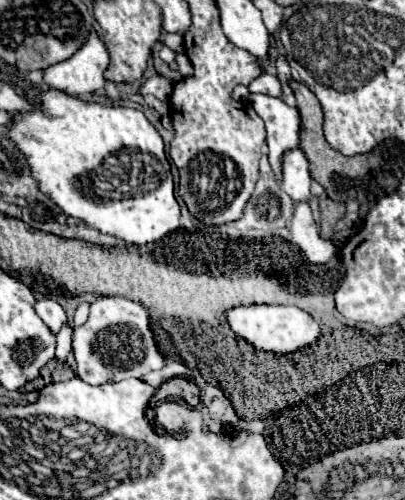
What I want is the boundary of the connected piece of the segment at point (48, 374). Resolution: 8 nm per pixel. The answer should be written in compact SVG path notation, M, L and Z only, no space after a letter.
M51 358L43 368L38 378L27 383L22 389L27 392L39 391L48 383L55 382L55 380L69 380L71 376L75 376L73 368L57 358Z

